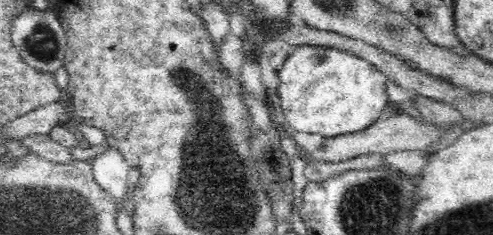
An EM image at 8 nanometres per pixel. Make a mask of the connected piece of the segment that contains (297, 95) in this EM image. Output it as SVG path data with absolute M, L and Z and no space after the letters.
M302 45L290 49L290 55L284 60L278 76L278 97L287 119L287 128L302 133L319 133L325 138L358 133L370 127L388 105L387 77L369 61L335 48Z

